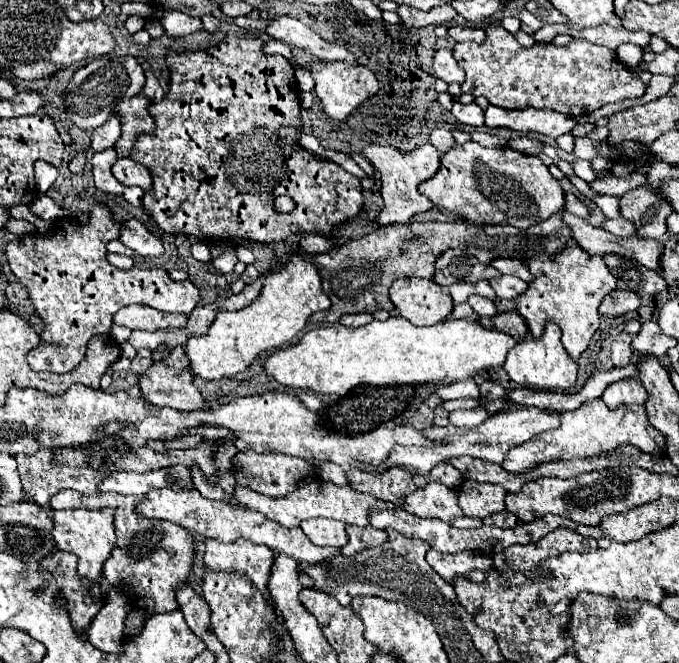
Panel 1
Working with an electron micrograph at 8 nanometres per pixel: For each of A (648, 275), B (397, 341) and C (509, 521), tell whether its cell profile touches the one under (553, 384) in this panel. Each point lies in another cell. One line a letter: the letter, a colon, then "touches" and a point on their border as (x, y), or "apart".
A: apart
B: touches (507, 352)
C: apart

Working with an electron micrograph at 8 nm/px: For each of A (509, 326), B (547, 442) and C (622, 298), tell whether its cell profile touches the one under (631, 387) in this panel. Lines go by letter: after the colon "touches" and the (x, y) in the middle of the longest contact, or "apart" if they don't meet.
A: apart
B: touches (620, 404)
C: apart

